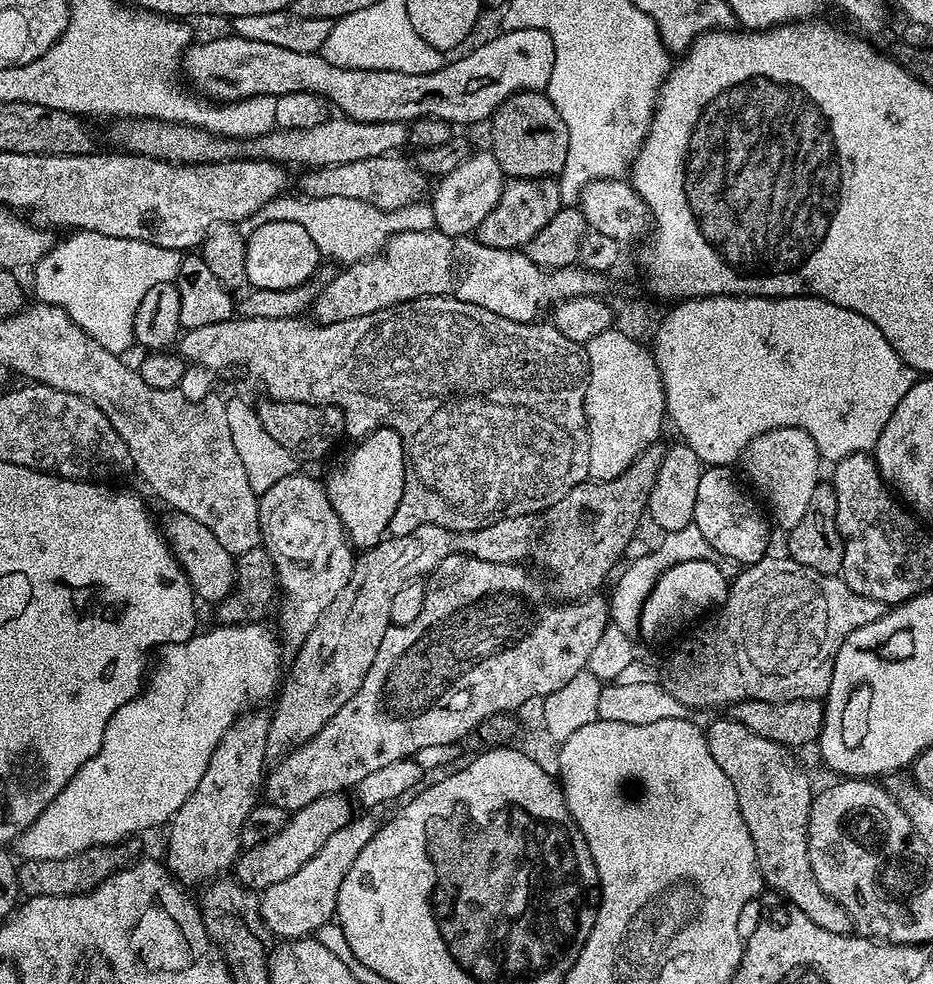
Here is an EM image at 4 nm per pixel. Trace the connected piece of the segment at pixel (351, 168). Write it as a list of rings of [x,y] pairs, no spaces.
[[[403,155],[362,158],[361,161],[346,162],[336,166],[314,168],[305,171],[300,184],[305,197],[354,198],[363,204],[380,208],[384,212],[400,212],[407,204],[412,204],[424,192],[426,177],[411,159],[403,160]]]

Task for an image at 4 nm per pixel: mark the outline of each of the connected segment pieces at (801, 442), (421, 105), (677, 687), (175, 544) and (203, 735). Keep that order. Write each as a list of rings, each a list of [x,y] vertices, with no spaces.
[[[774,428],[758,434],[744,447],[738,461],[744,467],[752,484],[764,495],[763,503],[768,503],[767,511],[772,511],[771,519],[783,530],[798,526],[802,514],[806,514],[806,505],[814,495],[814,486],[821,483],[820,451],[814,446],[814,438],[801,428]]]
[[[523,28],[522,30],[500,30],[493,40],[469,50],[457,60],[449,59],[443,68],[430,74],[406,74],[394,70],[362,70],[361,68],[342,68],[331,64],[323,54],[307,52],[298,54],[298,50],[285,50],[282,46],[273,46],[271,42],[254,42],[235,34],[220,36],[217,40],[208,40],[205,44],[193,42],[184,50],[182,72],[192,79],[191,87],[201,97],[212,102],[246,102],[252,96],[270,96],[279,98],[294,92],[309,92],[325,97],[327,103],[339,112],[339,115],[358,122],[411,122],[413,120],[444,120],[447,124],[476,124],[479,120],[491,121],[498,106],[515,92],[544,92],[554,70],[554,42],[550,34],[541,28]]]
[[[769,554],[758,561],[757,564],[747,565],[743,570],[740,570],[731,581],[728,597],[724,599],[723,604],[719,605],[718,611],[715,613],[717,616],[705,628],[694,629],[673,650],[672,657],[664,664],[662,683],[666,690],[670,694],[674,694],[674,697],[678,698],[678,701],[682,702],[683,706],[689,710],[704,707],[720,708],[723,704],[731,706],[743,700],[820,700],[828,694],[830,678],[832,677],[832,663],[835,662],[838,650],[846,642],[846,638],[854,630],[877,620],[884,615],[885,611],[885,604],[850,590],[850,586],[839,575],[827,576],[818,570],[810,570],[806,566],[802,566],[797,560],[791,559],[787,555],[775,556],[775,554]]]
[[[175,510],[165,513],[164,520],[162,519],[164,539],[176,555],[177,562],[184,567],[192,593],[197,601],[204,603],[205,600],[209,606],[219,604],[232,593],[232,587],[236,585],[236,557],[230,554],[230,550],[222,547],[222,542],[218,542],[218,538],[214,538],[213,532],[202,526],[202,522],[190,518],[190,514],[182,514]]]
[[[249,622],[247,624],[220,624],[212,628],[209,632],[203,630],[197,631],[186,642],[181,644],[169,644],[159,653],[160,661],[156,664],[156,669],[151,669],[150,675],[146,680],[146,687],[141,691],[139,696],[134,696],[130,702],[123,704],[117,712],[108,720],[106,730],[100,738],[100,749],[98,754],[94,754],[82,767],[74,774],[74,778],[70,778],[70,782],[66,782],[66,786],[60,793],[46,806],[46,810],[42,810],[42,814],[38,814],[38,818],[34,818],[32,825],[21,832],[14,841],[14,852],[21,861],[25,860],[53,860],[54,858],[70,858],[74,854],[78,854],[87,848],[102,848],[105,846],[115,846],[121,842],[127,841],[129,838],[136,838],[139,832],[144,832],[147,828],[156,828],[167,825],[172,819],[172,815],[181,808],[186,802],[186,798],[190,798],[190,794],[194,794],[194,790],[198,786],[198,782],[202,782],[202,774],[206,774],[206,766],[210,766],[210,758],[214,754],[214,750],[218,746],[218,742],[222,742],[222,738],[226,734],[226,730],[230,730],[230,726],[235,720],[245,715],[248,703],[260,704],[268,695],[271,697],[277,691],[278,685],[282,680],[282,671],[280,672],[280,648],[281,641],[278,639],[277,633],[267,628],[264,622]]]

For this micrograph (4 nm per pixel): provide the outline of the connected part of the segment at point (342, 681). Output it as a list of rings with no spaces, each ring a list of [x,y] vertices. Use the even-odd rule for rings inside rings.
[[[500,516],[472,532],[454,532],[446,527],[426,523],[409,534],[389,535],[371,548],[361,551],[353,561],[349,581],[342,586],[338,598],[322,610],[322,618],[314,622],[314,630],[306,634],[306,642],[295,649],[292,676],[285,675],[275,697],[276,709],[268,721],[268,755],[276,758],[293,746],[312,740],[314,734],[358,694],[378,646],[392,624],[390,602],[406,583],[427,577],[445,558],[470,555],[486,562],[521,563],[535,547],[540,522],[532,516]]]

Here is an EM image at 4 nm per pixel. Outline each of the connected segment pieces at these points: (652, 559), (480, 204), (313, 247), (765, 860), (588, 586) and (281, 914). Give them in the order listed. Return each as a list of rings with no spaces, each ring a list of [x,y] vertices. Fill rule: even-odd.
[[[694,522],[680,530],[665,532],[660,539],[662,540],[654,550],[640,555],[625,568],[614,584],[612,594],[608,596],[609,621],[631,636],[639,631],[642,606],[662,573],[670,566],[680,565],[682,562],[704,561],[704,552],[708,552],[710,546],[710,542],[706,541]]]
[[[473,151],[461,164],[454,166],[454,170],[450,170],[445,176],[439,177],[437,184],[440,185],[437,186],[436,193],[432,196],[432,216],[436,219],[435,227],[439,231],[445,232],[447,236],[467,236],[475,233],[476,227],[482,222],[482,218],[486,218],[486,214],[490,214],[494,210],[505,183],[504,171],[500,168],[500,163],[493,158],[491,151]]]
[[[267,221],[257,224],[247,233],[244,241],[246,252],[246,281],[253,289],[265,288],[275,292],[296,290],[316,272],[322,257],[314,238],[306,234],[306,226],[298,222]]]
[[[731,718],[707,725],[706,735],[714,762],[726,770],[726,778],[734,785],[734,794],[738,794],[738,810],[742,810],[742,822],[746,822],[754,842],[761,881],[767,887],[769,884],[773,893],[798,906],[814,926],[822,926],[830,934],[851,933],[852,917],[818,886],[818,878],[810,870],[808,823],[814,787],[803,766],[792,757],[795,755],[783,744],[770,742]]]
[[[663,443],[649,444],[648,449],[615,480],[589,478],[555,497],[557,500],[542,516],[543,532],[538,544],[540,560],[553,576],[552,584],[550,580],[553,597],[571,602],[600,590],[620,555],[627,550],[640,519],[645,519],[650,490],[656,481],[658,466],[662,464],[664,450]]]
[[[360,814],[349,820],[338,834],[330,834],[326,838],[326,846],[314,854],[290,878],[282,882],[274,882],[269,888],[259,893],[260,918],[263,927],[269,928],[276,938],[308,938],[318,930],[318,926],[329,923],[335,917],[338,902],[338,886],[342,886],[342,878],[350,874],[350,866],[354,866],[354,858],[362,854],[362,846],[374,838],[378,827],[368,814]]]

